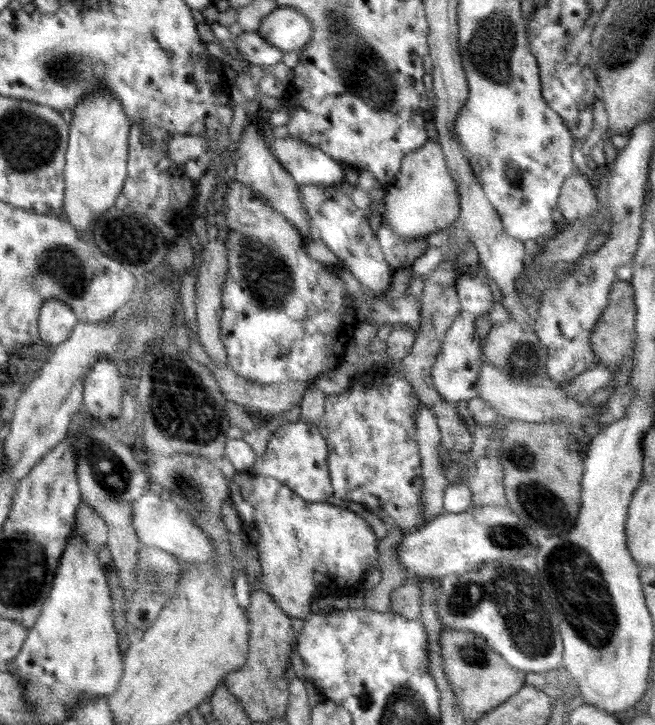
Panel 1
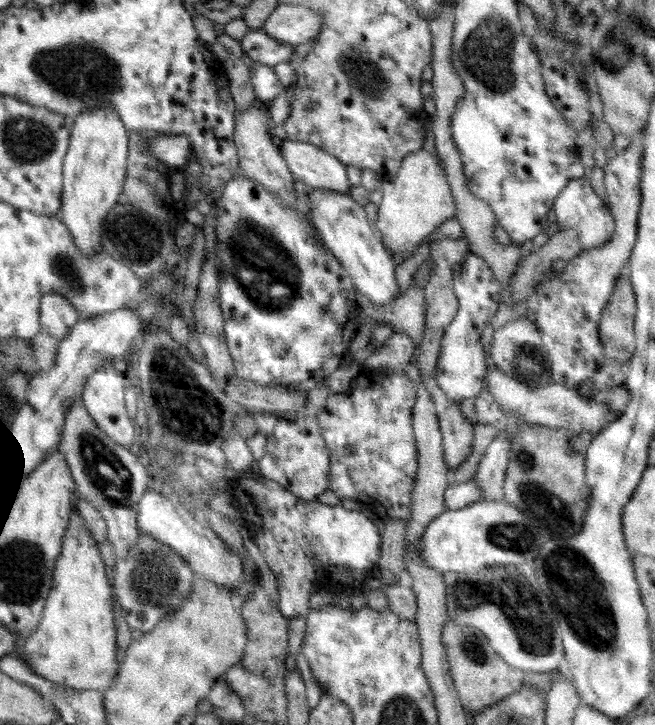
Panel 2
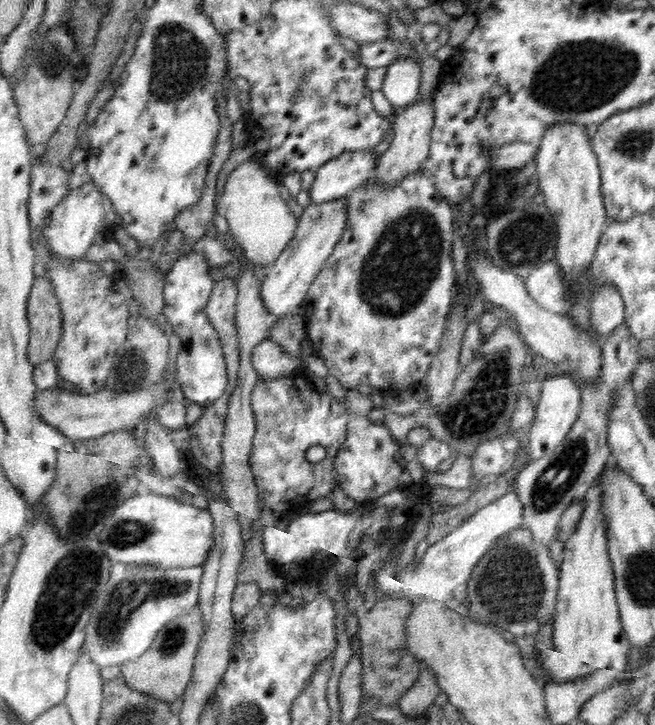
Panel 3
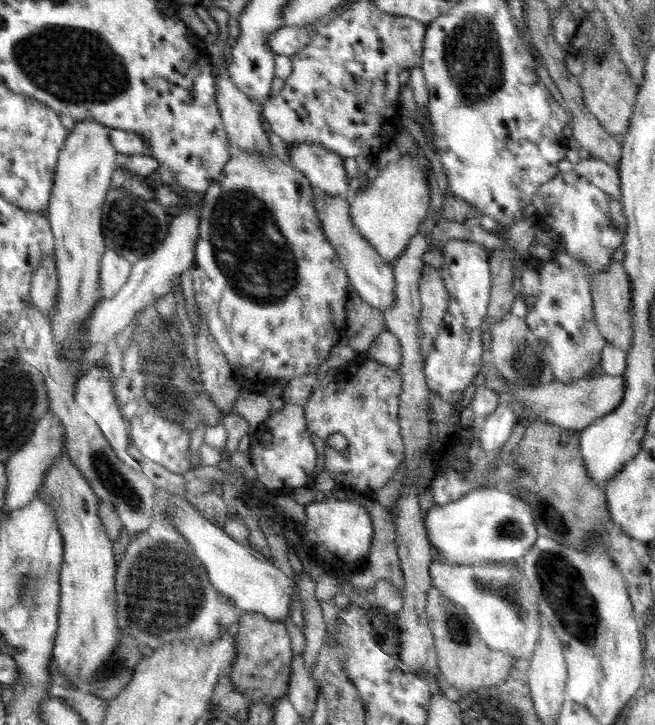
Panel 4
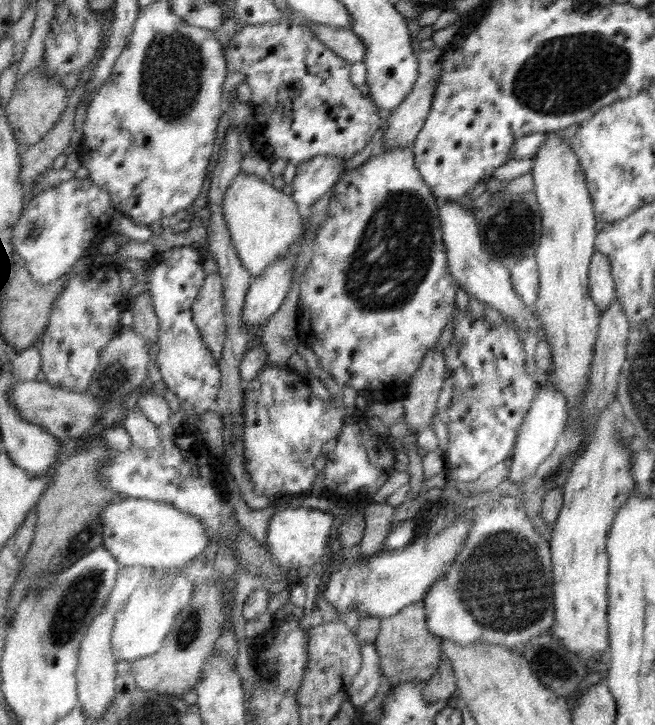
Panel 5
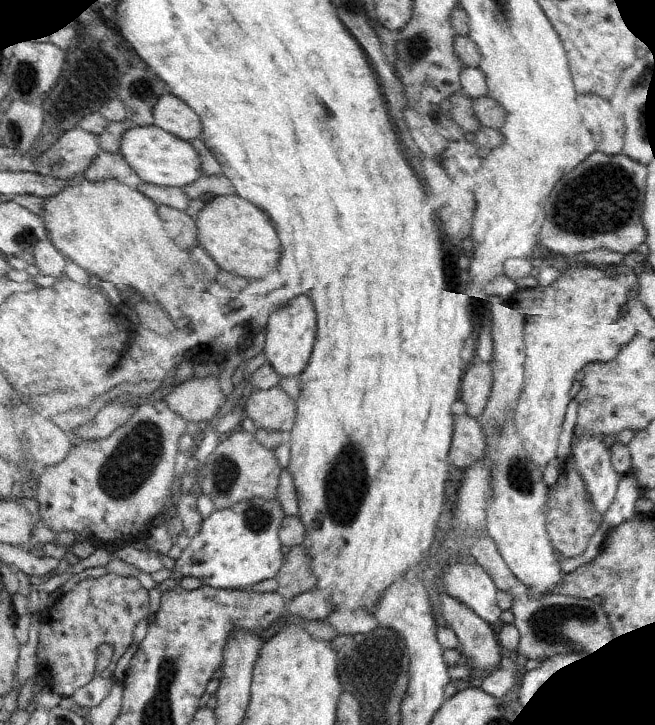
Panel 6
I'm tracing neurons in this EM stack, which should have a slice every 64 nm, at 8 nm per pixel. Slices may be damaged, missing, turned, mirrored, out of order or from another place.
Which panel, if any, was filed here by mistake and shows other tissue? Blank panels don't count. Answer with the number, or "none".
6

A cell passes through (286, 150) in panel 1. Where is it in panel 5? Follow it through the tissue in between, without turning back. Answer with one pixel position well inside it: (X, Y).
(315, 178)

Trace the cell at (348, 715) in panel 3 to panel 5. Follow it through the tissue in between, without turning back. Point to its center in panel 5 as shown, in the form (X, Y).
(364, 685)

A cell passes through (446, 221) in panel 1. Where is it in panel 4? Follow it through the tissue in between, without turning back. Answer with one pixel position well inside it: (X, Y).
(389, 212)

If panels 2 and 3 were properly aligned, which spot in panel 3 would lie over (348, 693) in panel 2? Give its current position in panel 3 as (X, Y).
(296, 689)

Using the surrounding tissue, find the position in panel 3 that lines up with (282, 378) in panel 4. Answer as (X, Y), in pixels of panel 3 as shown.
(371, 390)

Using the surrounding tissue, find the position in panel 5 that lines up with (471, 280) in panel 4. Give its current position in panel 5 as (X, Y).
(172, 288)

